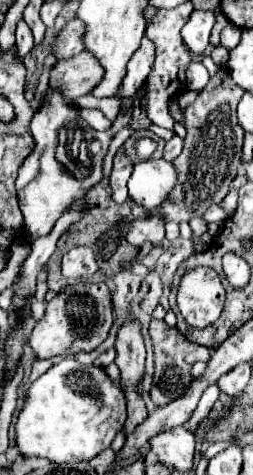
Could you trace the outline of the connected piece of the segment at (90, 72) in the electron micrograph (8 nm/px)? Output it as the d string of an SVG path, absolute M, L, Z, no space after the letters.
M83 50L81 54L67 58L65 62L59 60L55 64L49 86L61 88L65 98L75 100L79 96L91 94L93 86L97 86L97 82L101 82L101 76L103 76L101 62L97 62L97 58L93 58L93 54L89 54L89 50Z

